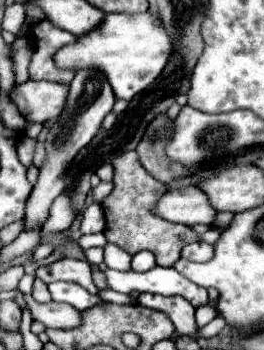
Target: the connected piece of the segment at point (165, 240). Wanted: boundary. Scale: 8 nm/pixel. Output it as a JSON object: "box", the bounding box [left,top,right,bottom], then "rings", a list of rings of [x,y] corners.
{"box":[102,151,198,267],"rings":[[[136,151],[122,153],[112,161],[112,167],[114,167],[114,179],[112,179],[114,189],[108,197],[102,199],[102,209],[106,215],[106,229],[104,229],[106,239],[110,243],[116,243],[130,255],[148,249],[156,255],[156,263],[160,267],[170,267],[170,257],[180,257],[180,249],[188,243],[198,241],[198,235],[186,225],[164,221],[152,213],[154,203],[166,191],[166,187],[140,165]]]}

